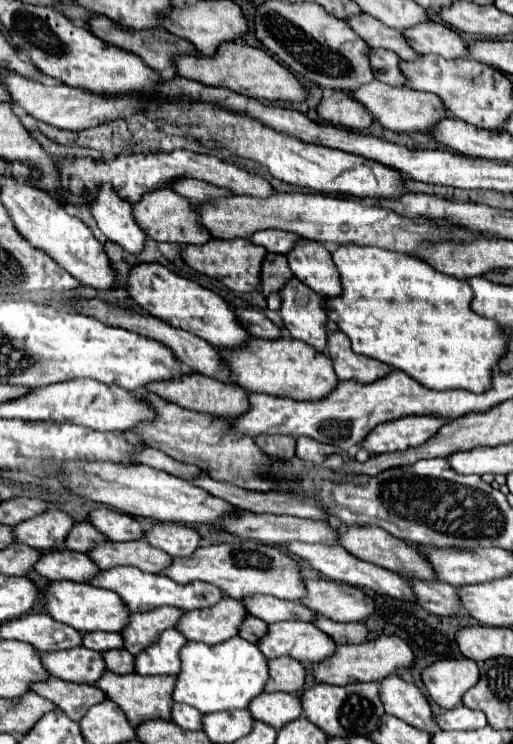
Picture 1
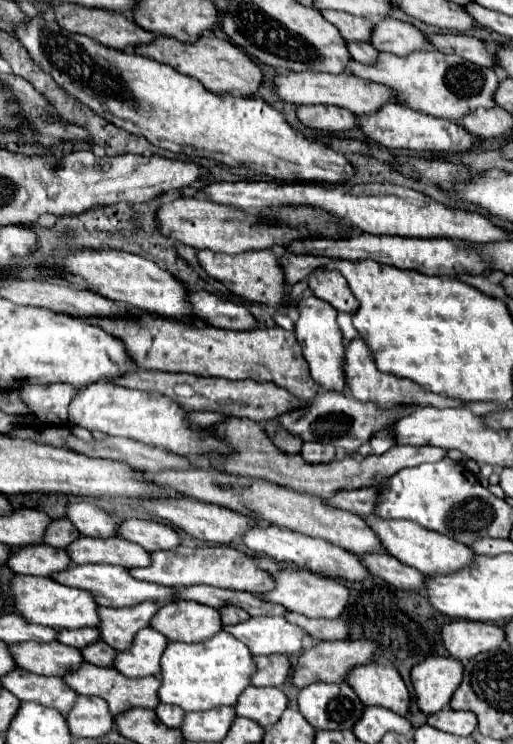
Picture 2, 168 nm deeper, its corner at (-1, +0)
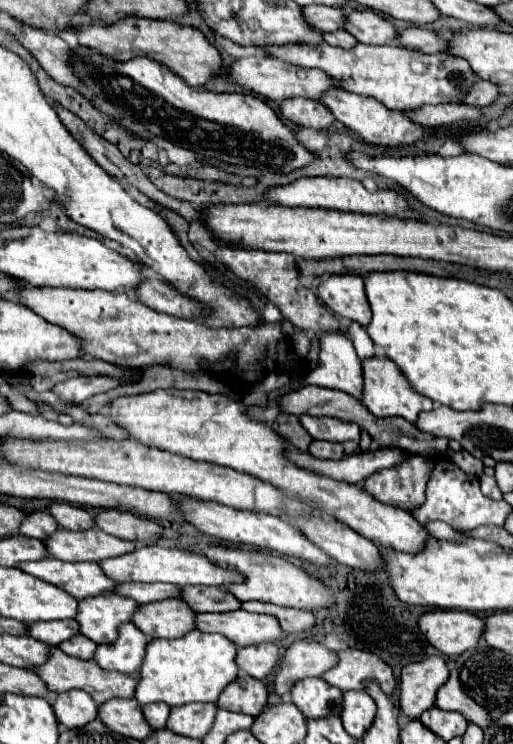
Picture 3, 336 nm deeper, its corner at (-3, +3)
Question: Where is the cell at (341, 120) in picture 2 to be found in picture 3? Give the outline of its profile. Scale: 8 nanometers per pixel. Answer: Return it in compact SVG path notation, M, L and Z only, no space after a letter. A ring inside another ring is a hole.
M304 97L284 99L280 103L280 115L288 119L290 123L296 123L300 127L318 129L318 131L326 131L334 125L332 113L320 101L304 99Z

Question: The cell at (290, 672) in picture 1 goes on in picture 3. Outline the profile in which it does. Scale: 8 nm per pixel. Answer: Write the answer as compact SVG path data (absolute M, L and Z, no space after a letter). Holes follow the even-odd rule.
M274 643L240 647L236 653L236 665L242 673L248 673L254 679L266 679L278 665L278 647Z

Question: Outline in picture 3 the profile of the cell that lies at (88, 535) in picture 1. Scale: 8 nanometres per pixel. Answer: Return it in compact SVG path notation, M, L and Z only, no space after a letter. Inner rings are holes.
M34 511L24 517L20 525L20 533L26 537L36 537L36 539L46 539L50 533L54 533L56 521L48 515L48 511Z

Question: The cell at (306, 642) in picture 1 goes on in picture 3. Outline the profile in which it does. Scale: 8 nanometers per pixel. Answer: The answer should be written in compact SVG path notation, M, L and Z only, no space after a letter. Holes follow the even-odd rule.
M244 609L228 613L196 613L194 627L204 633L220 633L230 639L236 647L250 643L276 641L282 631L272 615L248 613Z

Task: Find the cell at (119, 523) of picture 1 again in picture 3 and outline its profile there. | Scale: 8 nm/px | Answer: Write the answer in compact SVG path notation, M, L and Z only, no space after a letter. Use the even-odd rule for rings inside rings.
M52 501L48 505L48 511L62 529L86 531L86 529L94 527L92 515L78 505L70 505L70 503L64 503L64 501Z

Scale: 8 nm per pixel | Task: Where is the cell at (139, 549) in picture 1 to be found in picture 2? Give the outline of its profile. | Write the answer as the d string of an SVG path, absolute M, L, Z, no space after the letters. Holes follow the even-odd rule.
M82 536L66 548L74 564L118 564L124 568L144 568L152 564L150 552L124 538L88 538Z

